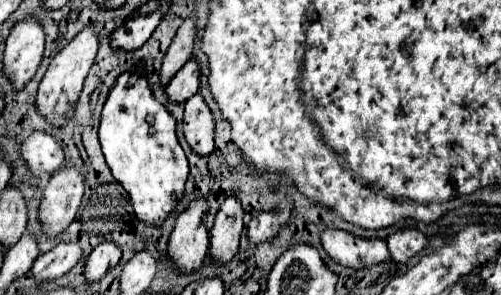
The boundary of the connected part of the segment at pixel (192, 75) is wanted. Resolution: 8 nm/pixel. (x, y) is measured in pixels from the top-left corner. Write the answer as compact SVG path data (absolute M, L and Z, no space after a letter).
M191 59L189 63L183 65L181 71L175 73L175 77L169 81L167 85L167 95L177 101L183 103L187 101L191 95L195 95L199 91L201 85L201 71L199 71L199 61Z

